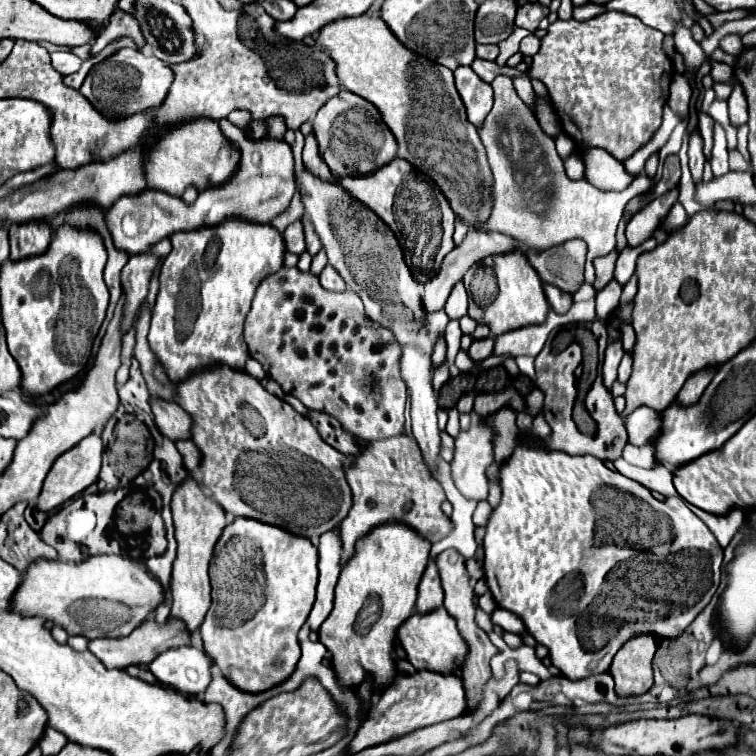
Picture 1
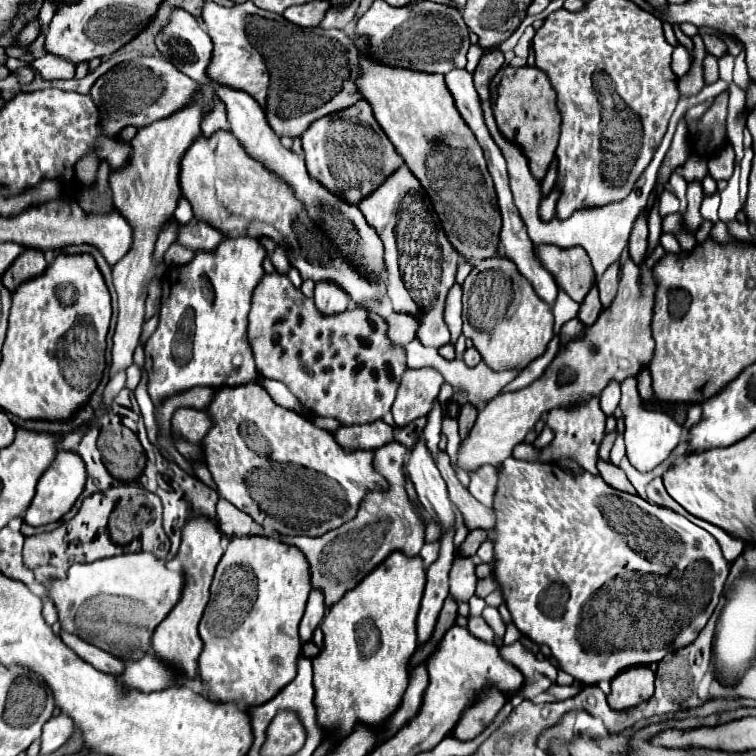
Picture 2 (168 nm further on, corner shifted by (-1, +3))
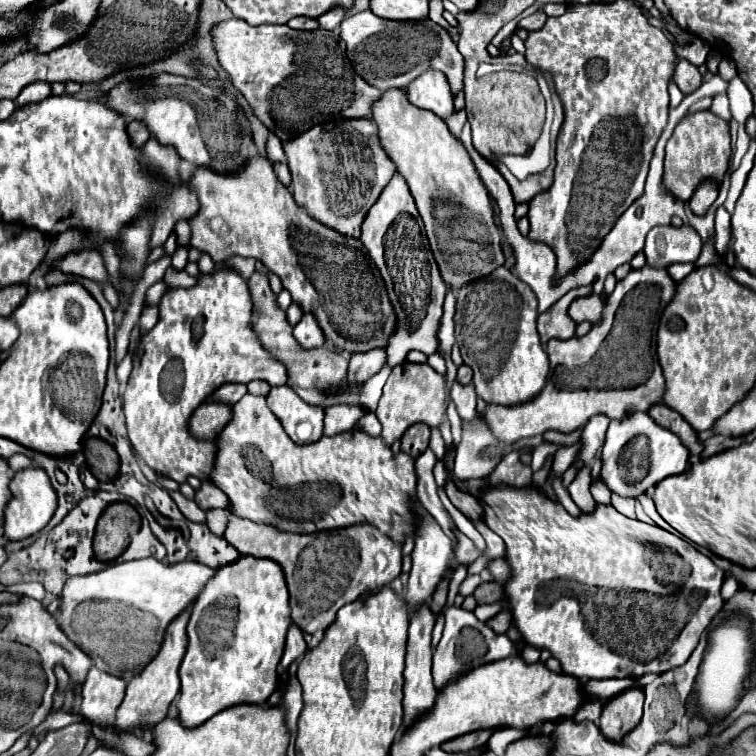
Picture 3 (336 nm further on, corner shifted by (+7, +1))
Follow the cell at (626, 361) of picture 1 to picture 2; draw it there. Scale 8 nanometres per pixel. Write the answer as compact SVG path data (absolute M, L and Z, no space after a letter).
M629 378L621 384L621 404L619 404L619 408L623 412L623 422L625 422L623 438L625 438L627 460L639 472L651 472L661 462L665 462L671 456L671 452L679 446L683 428L681 428L681 424L677 424L673 420L673 416L643 406L641 396L637 392L637 380L635 378Z

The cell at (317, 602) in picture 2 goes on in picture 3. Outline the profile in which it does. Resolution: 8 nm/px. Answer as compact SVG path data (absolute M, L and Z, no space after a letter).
M291 626L287 634L287 644L285 644L285 652L281 658L281 666L287 668L293 660L303 656L305 650L307 650L307 644L303 640L303 630L297 630L297 626Z

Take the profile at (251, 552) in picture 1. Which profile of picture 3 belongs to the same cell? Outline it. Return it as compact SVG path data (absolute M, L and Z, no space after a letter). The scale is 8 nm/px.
M239 556L233 566L219 566L213 578L205 584L205 590L197 596L187 624L189 646L179 668L181 698L177 708L181 724L189 728L199 726L229 706L267 702L279 684L277 666L281 662L289 626L289 590L285 586L285 574L281 574L277 562L269 562L269 558Z

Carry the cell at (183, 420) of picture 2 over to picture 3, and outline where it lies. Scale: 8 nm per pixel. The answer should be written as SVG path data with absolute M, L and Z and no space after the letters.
M203 402L189 418L189 432L201 440L215 440L231 418L231 406L219 402Z

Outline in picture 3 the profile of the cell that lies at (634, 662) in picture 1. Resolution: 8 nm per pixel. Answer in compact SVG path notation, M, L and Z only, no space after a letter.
M639 686L627 688L625 692L611 698L601 712L599 728L611 740L621 740L629 730L633 730L643 716L645 694Z

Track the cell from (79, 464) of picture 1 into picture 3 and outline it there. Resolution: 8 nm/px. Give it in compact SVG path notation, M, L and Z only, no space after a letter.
M37 466L19 470L11 482L11 490L13 490L13 500L7 504L3 526L9 540L23 540L49 524L49 520L57 510L57 492L53 490L49 474Z

